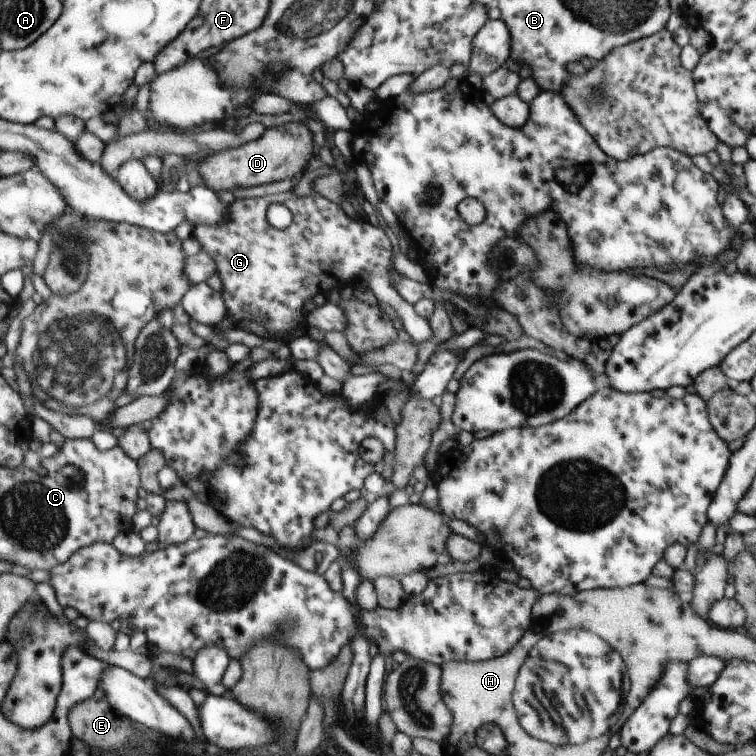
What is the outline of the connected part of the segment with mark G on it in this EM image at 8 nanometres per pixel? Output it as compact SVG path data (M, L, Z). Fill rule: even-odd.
M289 190L286 193L274 193L272 195L265 195L264 197L234 199L234 201L229 205L230 209L228 212L228 217L226 218L226 221L224 223L221 223L220 225L199 224L193 229L192 234L201 241L201 244L204 246L203 251L208 252L210 255L213 255L216 258L216 261L218 262L217 274L221 275L221 278L223 279L224 290L223 292L219 292L214 289L209 283L199 283L196 285L193 284L193 286L189 289L188 294L184 296L184 300L182 301L182 306L187 314L189 314L191 319L210 327L217 327L217 324L221 324L223 320L229 320L229 318L231 318L231 320L229 320L230 323L234 326L247 321L255 321L261 324L267 324L268 322L269 326L266 327L266 329L269 332L269 335L272 337L286 334L298 335L301 324L303 322L303 318L301 316L301 310L303 310L303 302L305 302L305 300L311 300L311 298L313 298L313 296L315 296L317 292L329 292L329 290L332 290L333 294L335 294L336 291L341 289L343 286L349 285L351 282L353 282L353 278L355 278L355 274L357 274L358 280L355 281L355 283L365 282L366 287L371 288L371 292L373 292L379 304L381 302L388 304L389 306L391 306L391 308L393 308L393 310L395 310L398 318L400 318L401 322L403 322L403 329L410 336L411 340L413 340L415 343L420 343L428 341L432 337L432 330L429 326L428 320L424 317L419 316L419 314L417 314L417 312L413 309L413 305L405 302L401 298L400 293L391 288L391 282L389 282L389 272L387 272L387 266L389 266L389 262L391 262L391 252L393 252L393 250L391 250L389 238L385 236L385 232L383 232L381 228L369 226L369 223L366 223L365 221L355 222L355 220L349 219L334 202L331 202L330 200L327 200L326 198L323 198L317 194L314 194L313 196L309 195L308 197L297 198L297 196L295 196L295 194L293 194L293 192ZM274 202L283 203L285 204L285 206L288 206L291 209L294 219L293 224L291 224L290 227L287 227L286 229L278 229L269 222L267 209Z

